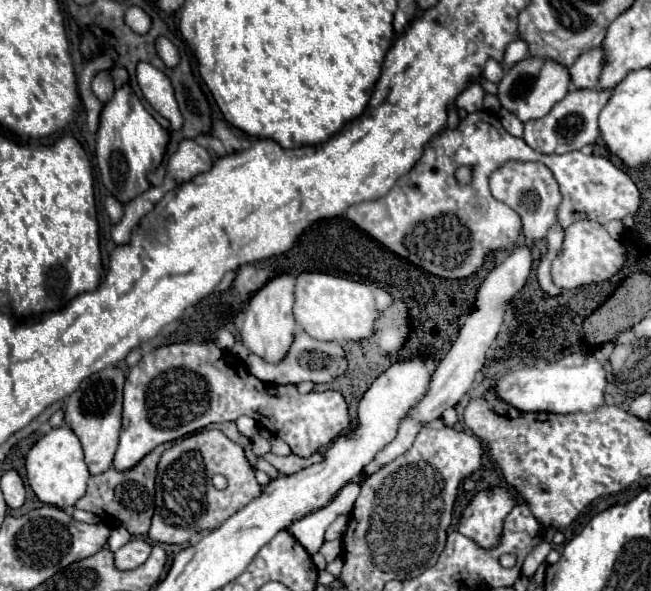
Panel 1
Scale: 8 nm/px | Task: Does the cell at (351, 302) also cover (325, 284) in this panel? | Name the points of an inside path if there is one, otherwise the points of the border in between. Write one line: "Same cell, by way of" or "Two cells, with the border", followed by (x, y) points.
Same cell, by way of (338, 293)

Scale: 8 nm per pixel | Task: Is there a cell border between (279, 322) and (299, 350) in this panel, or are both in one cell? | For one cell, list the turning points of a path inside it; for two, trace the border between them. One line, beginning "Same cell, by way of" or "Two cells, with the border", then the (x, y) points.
Two cells, with the border (251, 352), (263, 360), (269, 361), (271, 364), (277, 364), (278, 361), (281, 361), (286, 356), (294, 340), (294, 333), (297, 328)

